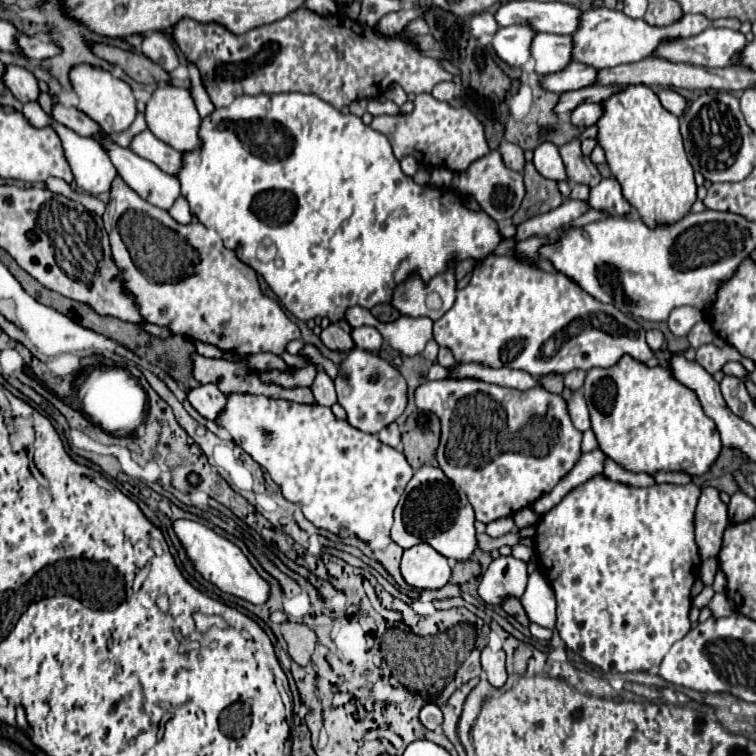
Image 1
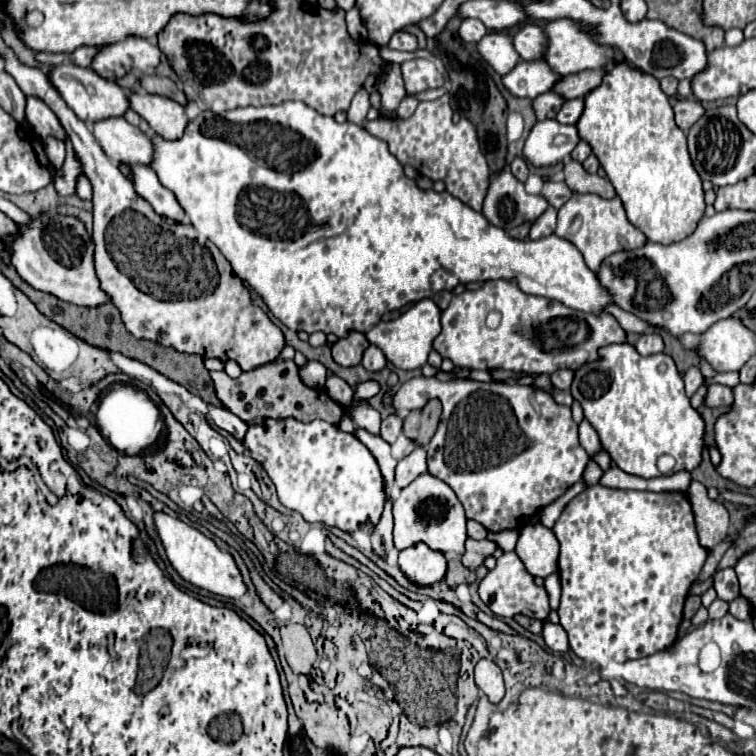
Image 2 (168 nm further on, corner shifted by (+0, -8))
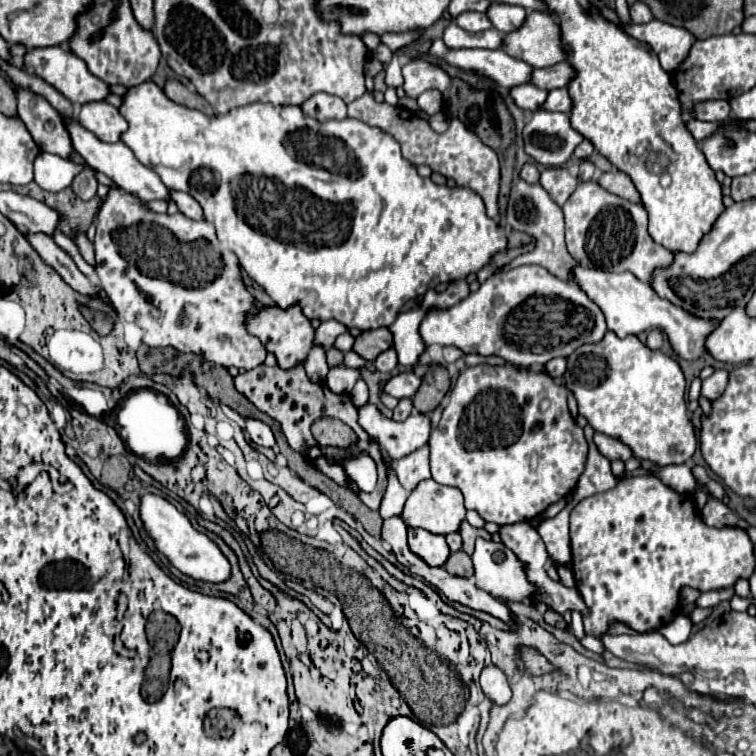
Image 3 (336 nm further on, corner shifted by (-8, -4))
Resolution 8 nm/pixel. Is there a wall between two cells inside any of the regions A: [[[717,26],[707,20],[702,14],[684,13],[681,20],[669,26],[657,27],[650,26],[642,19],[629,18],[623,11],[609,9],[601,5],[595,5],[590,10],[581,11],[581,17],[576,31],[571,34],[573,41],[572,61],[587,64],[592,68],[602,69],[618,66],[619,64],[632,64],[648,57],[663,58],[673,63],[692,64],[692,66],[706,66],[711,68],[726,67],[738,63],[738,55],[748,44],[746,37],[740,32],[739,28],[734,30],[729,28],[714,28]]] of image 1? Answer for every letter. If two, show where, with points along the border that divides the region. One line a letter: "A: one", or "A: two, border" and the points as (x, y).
A: two, border (711, 22), (702, 31), (687, 38), (665, 39), (651, 54), (652, 56)

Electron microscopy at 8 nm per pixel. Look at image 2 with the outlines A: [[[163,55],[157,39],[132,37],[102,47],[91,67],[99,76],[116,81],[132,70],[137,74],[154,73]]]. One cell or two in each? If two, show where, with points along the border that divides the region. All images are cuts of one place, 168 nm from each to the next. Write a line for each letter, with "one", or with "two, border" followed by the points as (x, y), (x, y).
A: one

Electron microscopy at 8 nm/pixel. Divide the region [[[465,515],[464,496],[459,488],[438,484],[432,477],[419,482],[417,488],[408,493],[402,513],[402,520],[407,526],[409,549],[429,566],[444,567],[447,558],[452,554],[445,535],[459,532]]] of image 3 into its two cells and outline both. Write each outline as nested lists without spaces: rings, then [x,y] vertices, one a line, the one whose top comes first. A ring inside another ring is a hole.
[[[432,477],[419,482],[413,492],[408,493],[402,520],[407,527],[423,528],[433,534],[446,535],[459,532],[459,527],[465,521],[466,508],[464,496],[459,488],[438,484]]]
[[[407,527],[408,546],[411,552],[433,567],[444,567],[452,554],[447,546],[445,535],[433,534],[423,528]]]

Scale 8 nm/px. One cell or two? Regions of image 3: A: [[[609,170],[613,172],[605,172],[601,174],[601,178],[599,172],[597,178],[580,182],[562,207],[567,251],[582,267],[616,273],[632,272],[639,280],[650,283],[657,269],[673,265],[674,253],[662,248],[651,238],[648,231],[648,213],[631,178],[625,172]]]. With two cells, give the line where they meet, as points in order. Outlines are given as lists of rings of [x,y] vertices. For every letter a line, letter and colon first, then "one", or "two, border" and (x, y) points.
A: two, border (596, 178), (595, 180), (609, 191), (635, 203), (641, 203)

